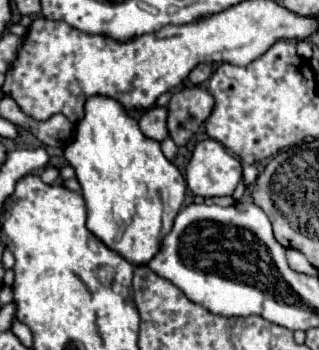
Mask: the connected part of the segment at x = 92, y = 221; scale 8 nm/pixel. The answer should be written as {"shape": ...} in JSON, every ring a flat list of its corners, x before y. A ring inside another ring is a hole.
{"shape":[[98,95,86,101,86,115,82,121,78,121,72,143,66,145,66,159,76,171,76,179,88,207,86,227,128,263,148,265,156,257,156,251,160,251,162,237,172,231,172,219,176,219,180,207,184,205,186,193,182,173,162,155,160,143,144,137,138,129,138,121,132,119,120,107,120,103]]}

